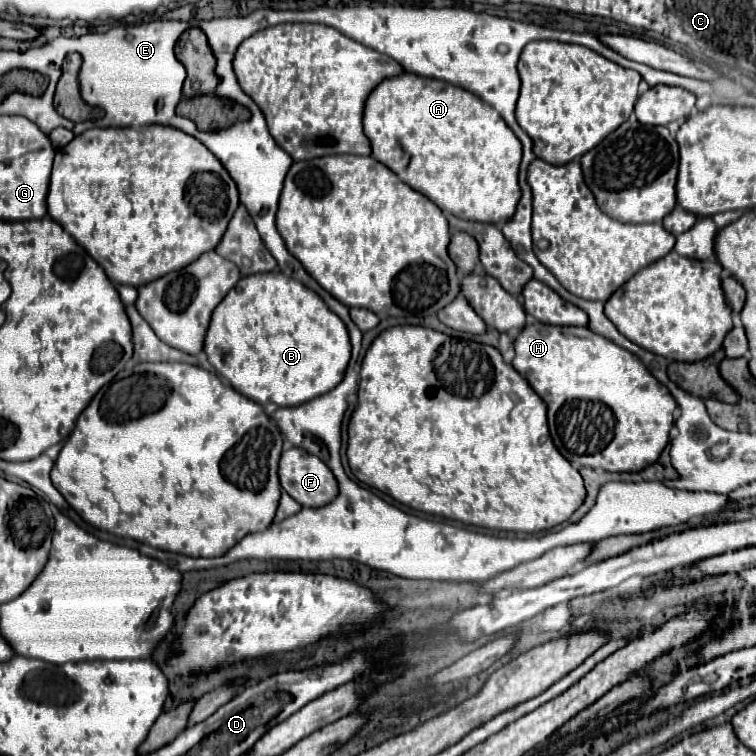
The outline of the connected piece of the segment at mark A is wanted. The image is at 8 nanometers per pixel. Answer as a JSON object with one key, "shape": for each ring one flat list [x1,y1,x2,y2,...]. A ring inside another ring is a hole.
{"shape":[[404,72,398,78,384,80,368,96,364,110,364,132,372,142,372,156,386,164,408,186,428,196,444,212,498,226,516,214,516,206,522,196,518,186,522,144,518,138,514,138,514,132,506,126,506,122,502,122,500,114,474,98,474,94,442,80]]}

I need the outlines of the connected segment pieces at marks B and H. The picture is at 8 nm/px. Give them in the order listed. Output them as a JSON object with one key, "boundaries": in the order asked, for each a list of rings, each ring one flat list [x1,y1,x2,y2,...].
{"boundaries":[[[266,272,240,278,226,298,214,308,204,352,216,372,246,398,252,398,262,406,270,402,276,406,300,406,302,402,338,386,342,374,346,374,352,350,346,326,342,326,342,320,322,302,322,298,318,298,318,294,314,294,314,290,282,272]],[[542,322,526,326,516,338,514,348,516,356,512,366,546,402,550,436,570,464,576,468,602,468,606,472,640,472,660,458,662,450,670,442,668,434,674,426,674,410,678,404,666,386,662,386,646,366,642,366,642,360,638,360,636,354,614,346,614,342,588,328,548,326]]]}

